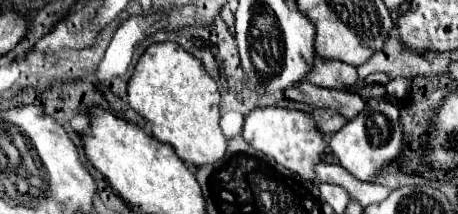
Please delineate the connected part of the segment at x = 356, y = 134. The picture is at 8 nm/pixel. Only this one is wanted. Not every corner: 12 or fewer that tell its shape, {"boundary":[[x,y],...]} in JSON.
{"boundary":[[380,99],[330,137],[364,183],[402,153],[398,107]]}

